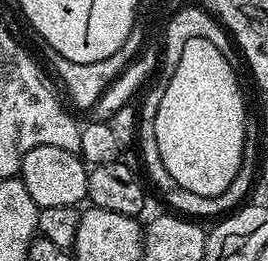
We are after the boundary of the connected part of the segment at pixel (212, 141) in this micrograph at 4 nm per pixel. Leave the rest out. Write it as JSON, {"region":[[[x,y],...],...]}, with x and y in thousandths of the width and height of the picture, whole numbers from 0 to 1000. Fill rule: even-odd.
{"region":[[[705,153],[687,180],[675,241],[657,245],[657,276],[642,276],[642,291],[616,303],[612,326],[601,333],[612,372],[582,414],[582,567],[597,582],[597,613],[612,613],[612,644],[627,644],[638,701],[660,724],[731,736],[731,751],[806,751],[821,736],[836,736],[836,720],[851,720],[851,705],[866,705],[866,690],[881,690],[881,659],[903,625],[903,586],[910,582],[914,460],[925,418],[918,418],[914,383],[903,379],[903,345],[888,333],[888,284],[873,272],[869,245],[854,238],[847,195],[836,192],[813,207],[817,192],[821,184],[799,192],[799,176],[784,176],[769,153]]]}

